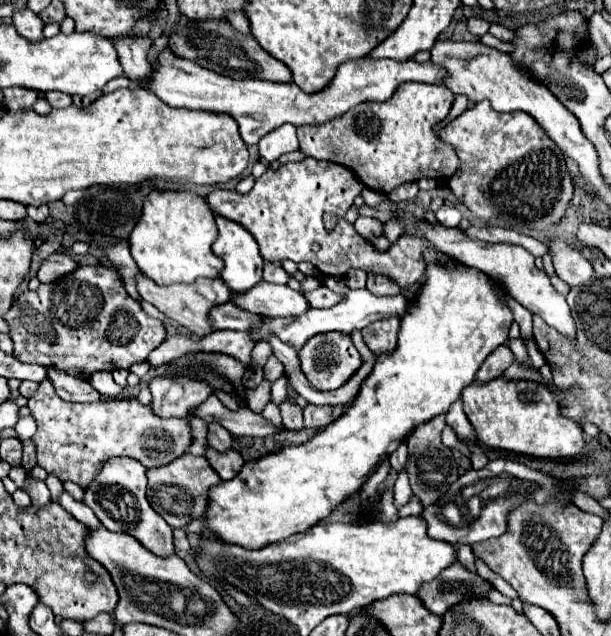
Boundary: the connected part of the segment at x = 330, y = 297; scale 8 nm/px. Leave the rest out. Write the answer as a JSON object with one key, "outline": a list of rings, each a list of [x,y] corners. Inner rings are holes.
{"outline":[[[320,286],[318,290],[304,292],[304,294],[308,296],[308,300],[312,300],[312,308],[332,308],[334,304],[338,304],[346,298],[344,294],[336,294],[332,290],[328,290],[326,286]]]}

